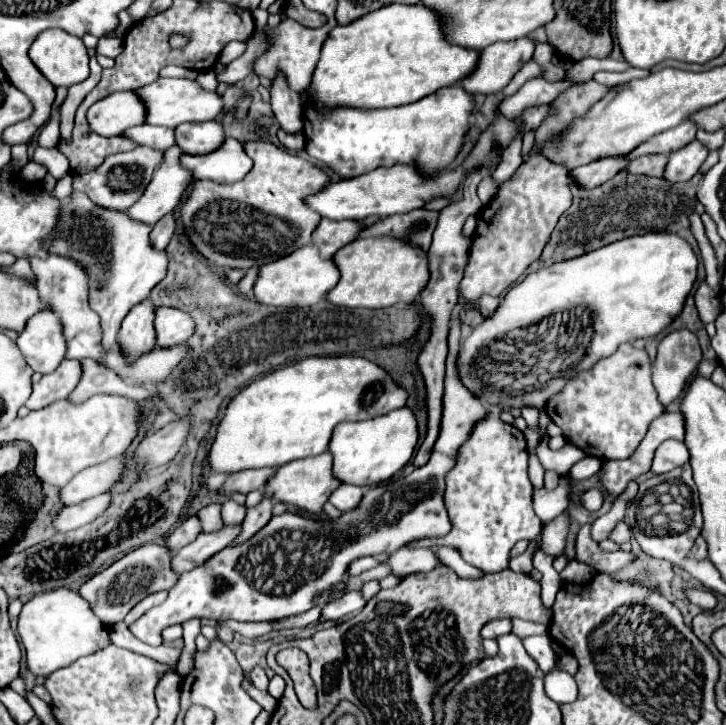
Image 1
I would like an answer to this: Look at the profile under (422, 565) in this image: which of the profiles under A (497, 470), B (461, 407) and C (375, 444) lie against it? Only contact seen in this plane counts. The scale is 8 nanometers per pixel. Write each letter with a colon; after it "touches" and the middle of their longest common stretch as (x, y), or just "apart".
A: touches (419, 547)
B: touches (399, 548)
C: apart

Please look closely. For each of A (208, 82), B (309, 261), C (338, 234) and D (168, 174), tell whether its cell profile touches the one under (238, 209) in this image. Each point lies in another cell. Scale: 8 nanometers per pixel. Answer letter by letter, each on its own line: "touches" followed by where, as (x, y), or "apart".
A: apart
B: touches (285, 255)
C: touches (313, 231)
D: touches (188, 189)

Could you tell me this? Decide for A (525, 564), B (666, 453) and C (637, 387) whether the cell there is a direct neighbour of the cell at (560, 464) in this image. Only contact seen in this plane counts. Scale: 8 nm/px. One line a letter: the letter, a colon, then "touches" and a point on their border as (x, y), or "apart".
A: apart
B: apart
C: touches (576, 447)

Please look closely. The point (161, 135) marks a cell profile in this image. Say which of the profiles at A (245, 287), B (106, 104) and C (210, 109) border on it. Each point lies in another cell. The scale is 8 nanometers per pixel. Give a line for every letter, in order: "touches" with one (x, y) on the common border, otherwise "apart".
A: apart
B: touches (128, 127)
C: touches (158, 125)

